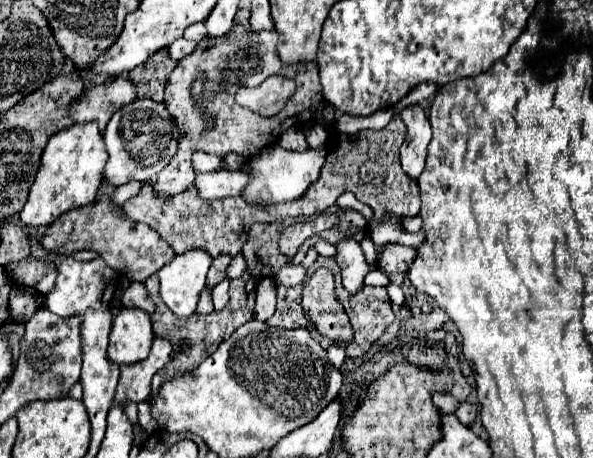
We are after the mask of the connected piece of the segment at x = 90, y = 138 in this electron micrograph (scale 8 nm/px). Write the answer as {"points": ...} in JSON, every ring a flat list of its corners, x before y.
{"points":[[78,123,54,133,42,153,42,163,30,187,28,201,20,211,22,223,26,223,28,227,46,227,62,213,94,203,98,187,102,183,102,169,106,165,106,159,108,153,98,123]]}

